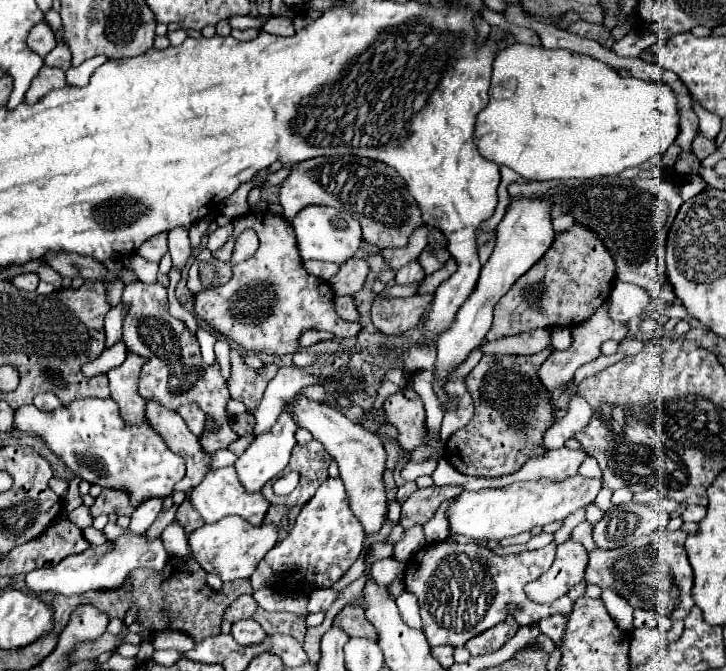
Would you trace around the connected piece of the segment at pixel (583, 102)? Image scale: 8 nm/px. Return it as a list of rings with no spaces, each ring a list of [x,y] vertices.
[[[521,43],[509,45],[497,53],[489,105],[475,121],[475,145],[481,157],[513,169],[527,181],[617,175],[627,167],[637,167],[655,155],[663,155],[677,133],[677,97],[665,83],[647,83],[635,77],[623,79],[613,67],[589,55]]]

